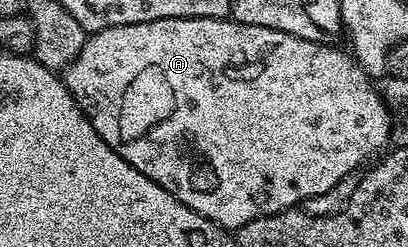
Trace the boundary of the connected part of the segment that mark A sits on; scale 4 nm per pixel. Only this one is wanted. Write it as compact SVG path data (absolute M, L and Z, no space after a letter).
M221 17L156 19L148 23L108 27L98 33L90 33L83 49L65 68L64 80L82 114L90 120L92 127L96 127L96 135L104 139L104 143L112 147L112 151L120 155L123 161L128 162L131 169L152 179L162 188L163 193L169 193L173 200L184 203L187 209L196 211L199 217L207 217L213 225L220 225L227 231L236 231L244 223L252 223L252 219L283 213L286 209L301 206L303 201L316 195L324 195L324 191L332 191L332 187L336 187L340 179L350 173L358 173L367 162L377 158L391 144L391 110L387 102L376 88L375 82L362 70L353 56L345 48L342 50L337 49L338 47L334 43L300 39L272 27L246 25L242 21Z

